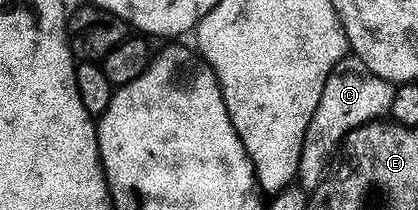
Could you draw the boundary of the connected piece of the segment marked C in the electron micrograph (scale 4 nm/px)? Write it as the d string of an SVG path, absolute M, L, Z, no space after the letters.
M349 55L341 61L326 81L321 102L314 115L314 121L305 133L302 143L301 159L299 160L298 180L305 192L312 193L319 189L327 166L327 159L334 156L343 138L369 122L384 120L392 109L396 86L391 82L373 75L365 63L354 55Z

